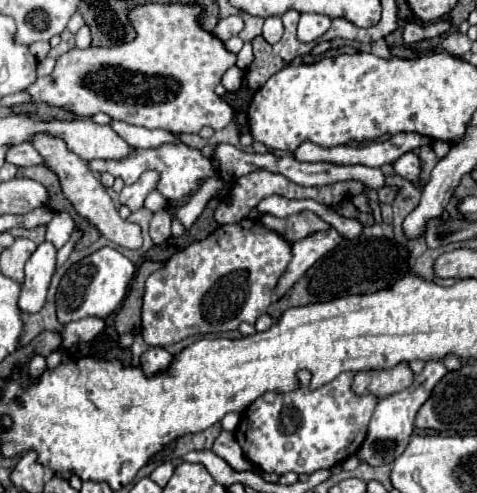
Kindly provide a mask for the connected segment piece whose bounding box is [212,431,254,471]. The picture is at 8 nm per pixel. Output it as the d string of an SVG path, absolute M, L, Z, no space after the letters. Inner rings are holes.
M220 431L220 435L216 437L214 445L212 445L212 451L222 457L230 467L234 467L236 471L250 471L254 469L254 465L244 457L240 445L236 443L234 435L228 433L228 431Z

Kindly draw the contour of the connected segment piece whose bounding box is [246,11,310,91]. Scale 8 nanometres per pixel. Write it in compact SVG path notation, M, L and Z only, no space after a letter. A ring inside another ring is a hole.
M286 11L284 17L284 35L278 43L268 45L262 37L256 37L252 41L254 45L254 61L246 71L246 81L250 89L260 89L274 73L290 65L296 57L310 53L310 45L304 45L296 39L296 23L298 23L298 13L296 11Z

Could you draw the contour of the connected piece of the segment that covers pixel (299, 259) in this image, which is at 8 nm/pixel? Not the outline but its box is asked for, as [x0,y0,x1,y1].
[276,227,344,297]

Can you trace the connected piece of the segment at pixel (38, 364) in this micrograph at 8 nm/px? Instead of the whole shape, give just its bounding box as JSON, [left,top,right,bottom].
[30,355,46,381]

